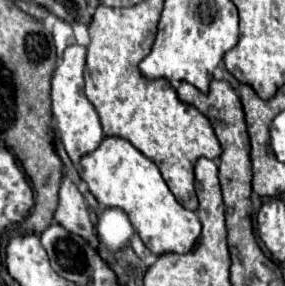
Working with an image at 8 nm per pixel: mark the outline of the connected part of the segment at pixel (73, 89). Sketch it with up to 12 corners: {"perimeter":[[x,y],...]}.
{"perimeter":[[72,44],[52,76],[52,112],[74,164],[104,138],[84,94],[86,48]]}

